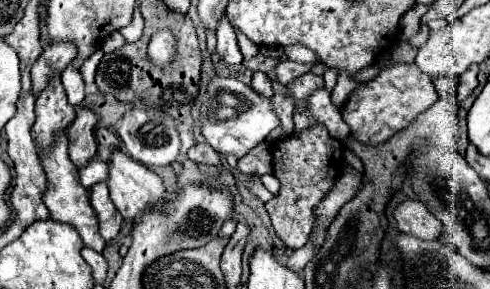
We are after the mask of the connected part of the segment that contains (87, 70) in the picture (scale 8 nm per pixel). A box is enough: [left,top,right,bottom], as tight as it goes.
[80,49,104,91]

